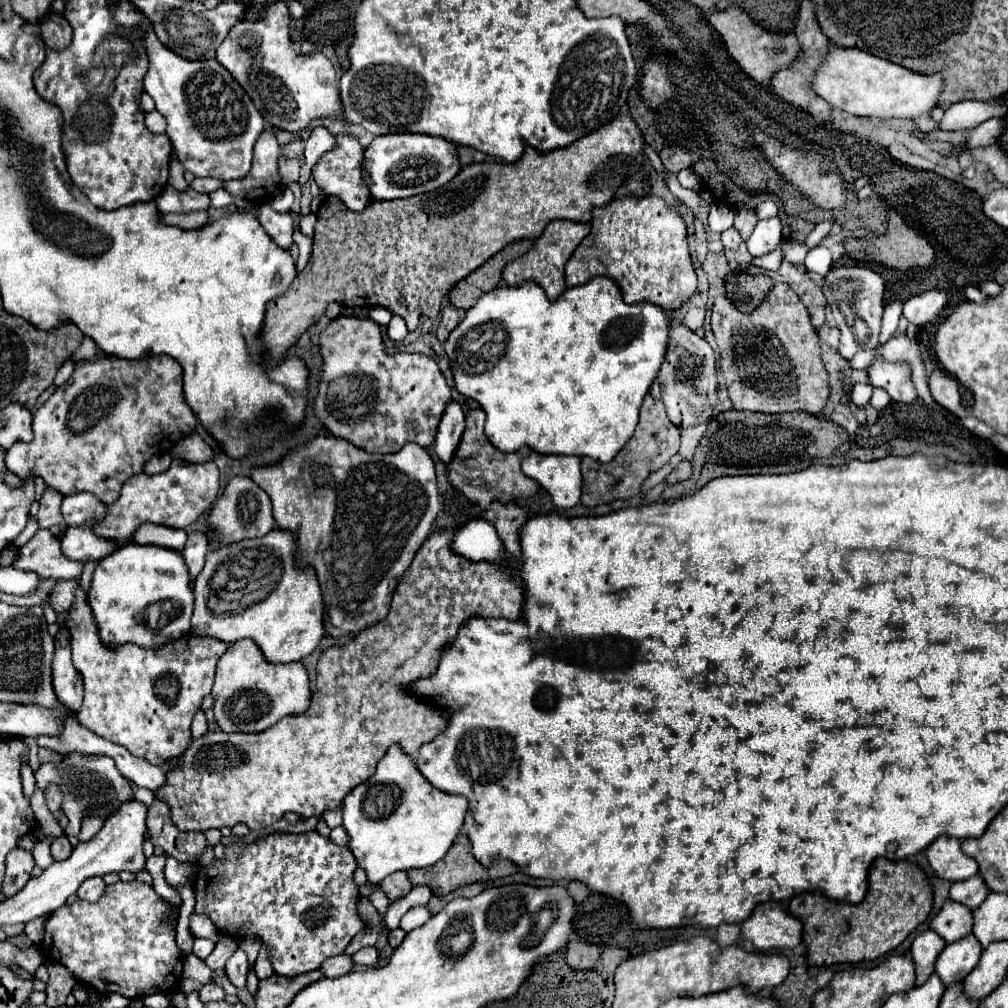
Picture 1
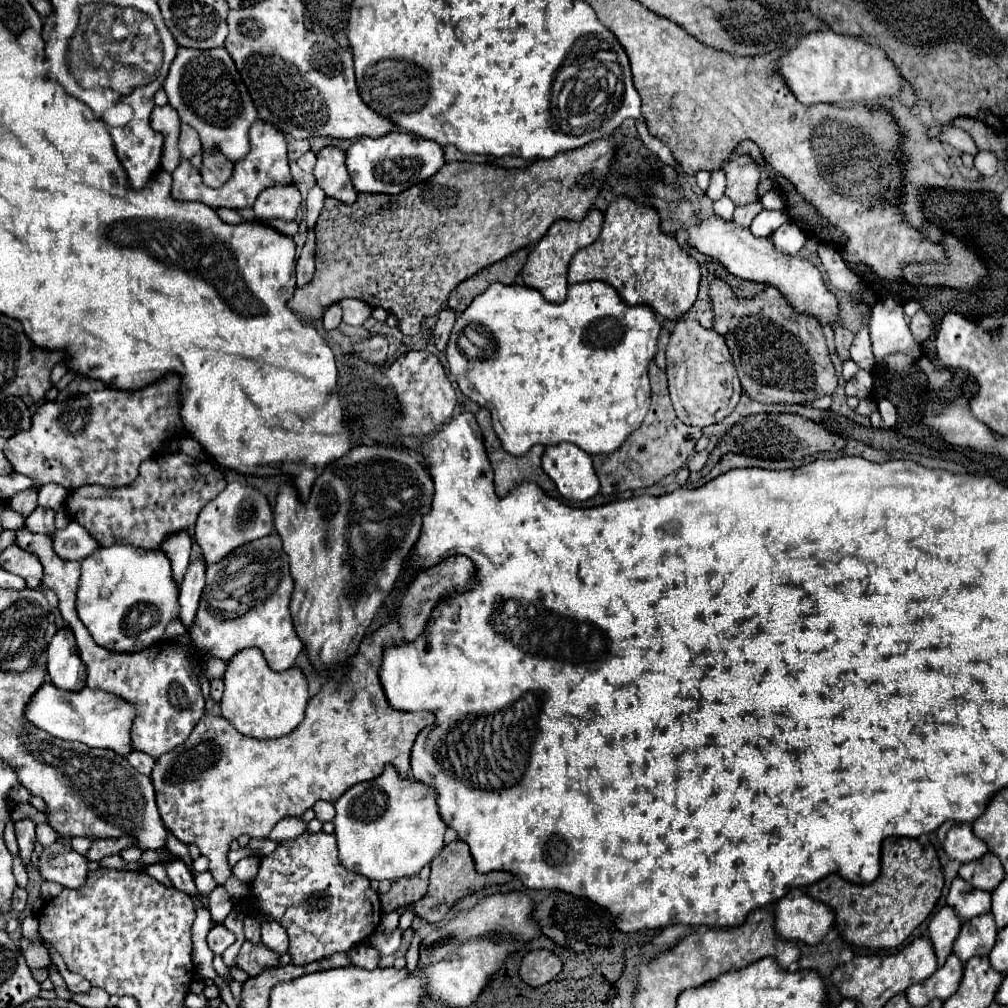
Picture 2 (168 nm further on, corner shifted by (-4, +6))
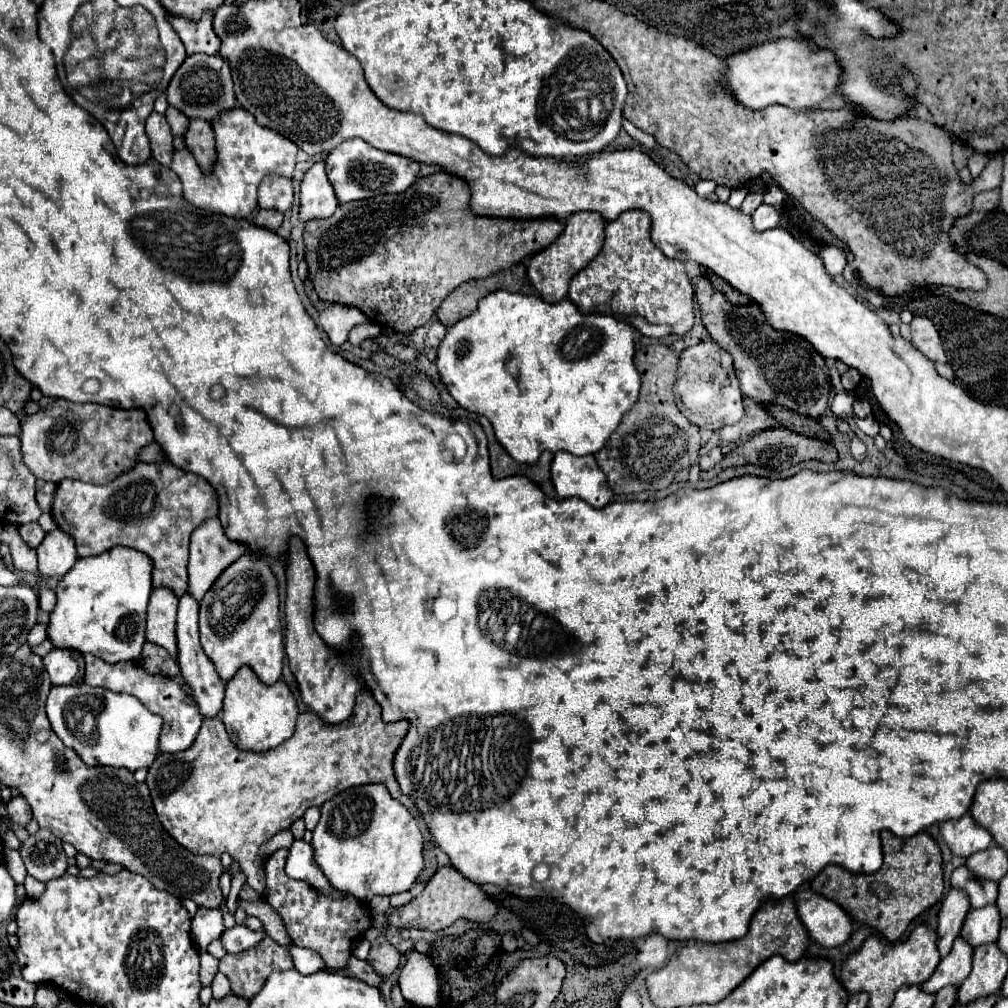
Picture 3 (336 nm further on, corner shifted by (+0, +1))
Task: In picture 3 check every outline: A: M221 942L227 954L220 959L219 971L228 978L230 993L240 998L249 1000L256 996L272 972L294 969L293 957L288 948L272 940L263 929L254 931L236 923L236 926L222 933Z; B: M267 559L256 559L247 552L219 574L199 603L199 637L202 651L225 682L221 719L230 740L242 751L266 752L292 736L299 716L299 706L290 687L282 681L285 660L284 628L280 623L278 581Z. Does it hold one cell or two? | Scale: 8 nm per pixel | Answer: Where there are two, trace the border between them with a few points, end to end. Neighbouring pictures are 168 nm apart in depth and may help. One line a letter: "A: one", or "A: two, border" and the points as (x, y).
A: two, border (266, 935), (248, 949), (227, 953)
B: two, border (281, 679), (266, 684), (260, 681), (247, 665), (243, 665), (225, 683)

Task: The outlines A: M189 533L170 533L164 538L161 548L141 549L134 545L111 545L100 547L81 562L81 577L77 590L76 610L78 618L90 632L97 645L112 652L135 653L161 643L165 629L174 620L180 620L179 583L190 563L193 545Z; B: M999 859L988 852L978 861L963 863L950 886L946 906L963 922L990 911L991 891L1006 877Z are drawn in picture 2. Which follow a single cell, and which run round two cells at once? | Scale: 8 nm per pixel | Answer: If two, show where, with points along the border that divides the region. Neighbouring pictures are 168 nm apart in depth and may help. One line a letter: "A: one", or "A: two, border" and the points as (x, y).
A: two, border (161, 547), (167, 554), (171, 564), (173, 579), (178, 584)
B: two, border (958, 876), (966, 880), (973, 887), (990, 893)

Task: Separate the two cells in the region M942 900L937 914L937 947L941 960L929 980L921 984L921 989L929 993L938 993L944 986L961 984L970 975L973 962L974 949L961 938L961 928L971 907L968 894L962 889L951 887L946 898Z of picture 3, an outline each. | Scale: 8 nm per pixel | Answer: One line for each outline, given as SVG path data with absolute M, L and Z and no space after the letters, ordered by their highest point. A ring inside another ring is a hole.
M951 887L946 898L942 900L937 914L937 947L940 957L945 958L957 936L961 935L961 928L971 904L968 894L955 887Z
M957 936L952 949L941 958L936 971L929 980L921 984L921 989L929 993L938 993L944 986L959 985L970 975L974 949L968 942Z

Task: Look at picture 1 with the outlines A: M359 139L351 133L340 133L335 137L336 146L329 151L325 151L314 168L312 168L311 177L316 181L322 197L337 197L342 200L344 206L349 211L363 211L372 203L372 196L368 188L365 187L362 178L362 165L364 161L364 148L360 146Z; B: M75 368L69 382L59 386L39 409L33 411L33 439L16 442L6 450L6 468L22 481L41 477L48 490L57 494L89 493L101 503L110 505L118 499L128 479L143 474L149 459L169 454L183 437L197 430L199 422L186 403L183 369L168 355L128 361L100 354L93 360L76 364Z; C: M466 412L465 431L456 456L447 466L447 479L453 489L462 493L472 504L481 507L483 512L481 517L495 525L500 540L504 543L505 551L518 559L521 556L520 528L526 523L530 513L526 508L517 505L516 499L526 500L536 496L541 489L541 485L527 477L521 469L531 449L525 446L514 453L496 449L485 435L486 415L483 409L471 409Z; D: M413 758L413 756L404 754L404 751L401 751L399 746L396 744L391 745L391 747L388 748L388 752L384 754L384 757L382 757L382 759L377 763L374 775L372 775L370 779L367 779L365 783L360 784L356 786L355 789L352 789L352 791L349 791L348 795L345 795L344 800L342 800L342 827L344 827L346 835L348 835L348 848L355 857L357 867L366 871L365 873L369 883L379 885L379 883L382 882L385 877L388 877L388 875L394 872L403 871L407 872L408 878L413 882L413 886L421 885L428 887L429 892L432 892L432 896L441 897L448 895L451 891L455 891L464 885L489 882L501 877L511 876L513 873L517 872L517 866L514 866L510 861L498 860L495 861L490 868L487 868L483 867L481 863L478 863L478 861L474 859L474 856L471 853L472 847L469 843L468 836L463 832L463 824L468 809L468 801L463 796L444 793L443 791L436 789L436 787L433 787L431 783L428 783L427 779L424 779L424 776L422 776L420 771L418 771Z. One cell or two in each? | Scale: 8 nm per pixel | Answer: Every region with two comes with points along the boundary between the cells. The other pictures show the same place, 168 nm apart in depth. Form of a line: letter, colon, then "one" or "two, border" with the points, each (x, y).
A: one
B: one
C: two, border (515, 502), (502, 503), (494, 501), (487, 509), (482, 511)
D: two, border (463, 832), (455, 837), (448, 850), (437, 862), (430, 866), (412, 868), (407, 872)

